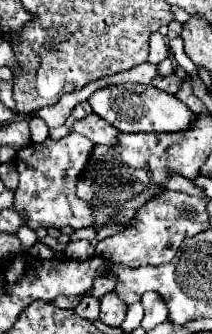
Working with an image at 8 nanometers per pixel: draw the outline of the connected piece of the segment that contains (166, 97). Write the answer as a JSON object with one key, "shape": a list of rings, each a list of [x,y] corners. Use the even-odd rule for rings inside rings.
{"shape":[[[124,83],[124,85],[108,85],[98,89],[88,99],[92,111],[100,115],[104,121],[114,125],[122,133],[148,133],[148,131],[186,131],[192,127],[196,115],[190,111],[186,103],[176,99],[170,93],[156,89],[154,85],[142,83]]]}

